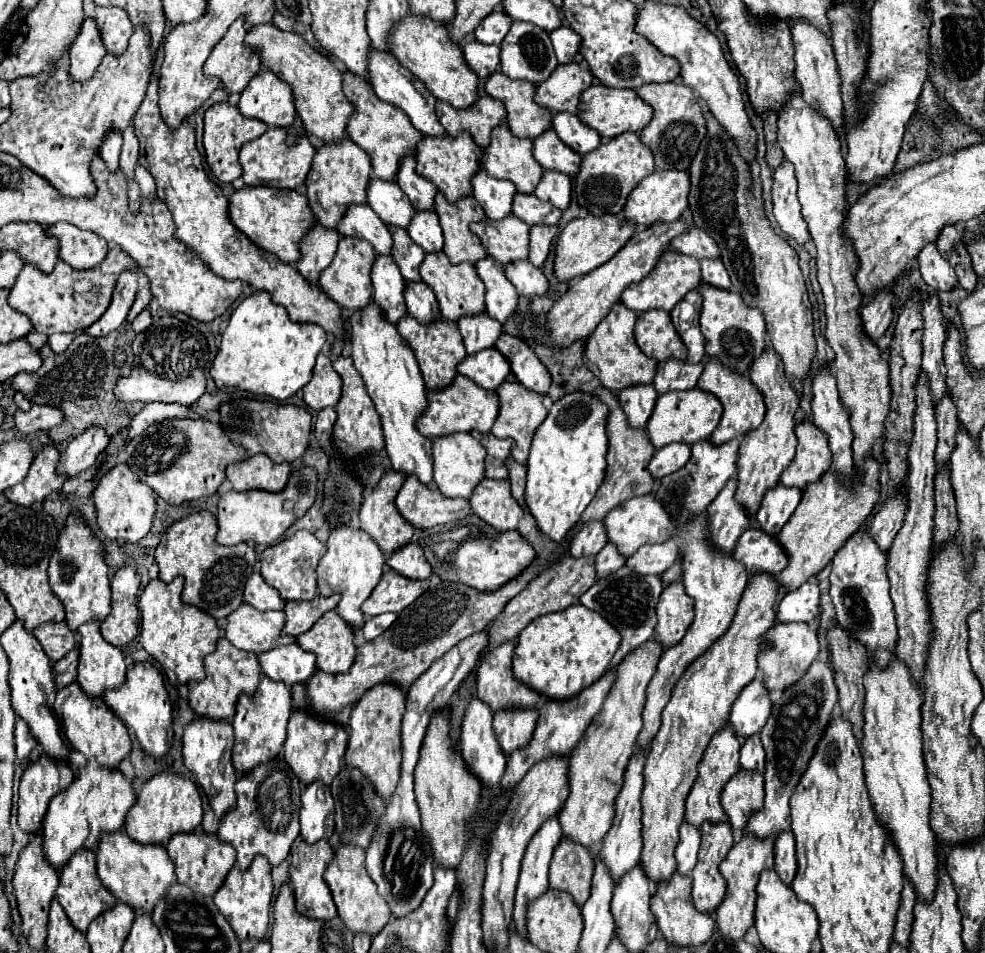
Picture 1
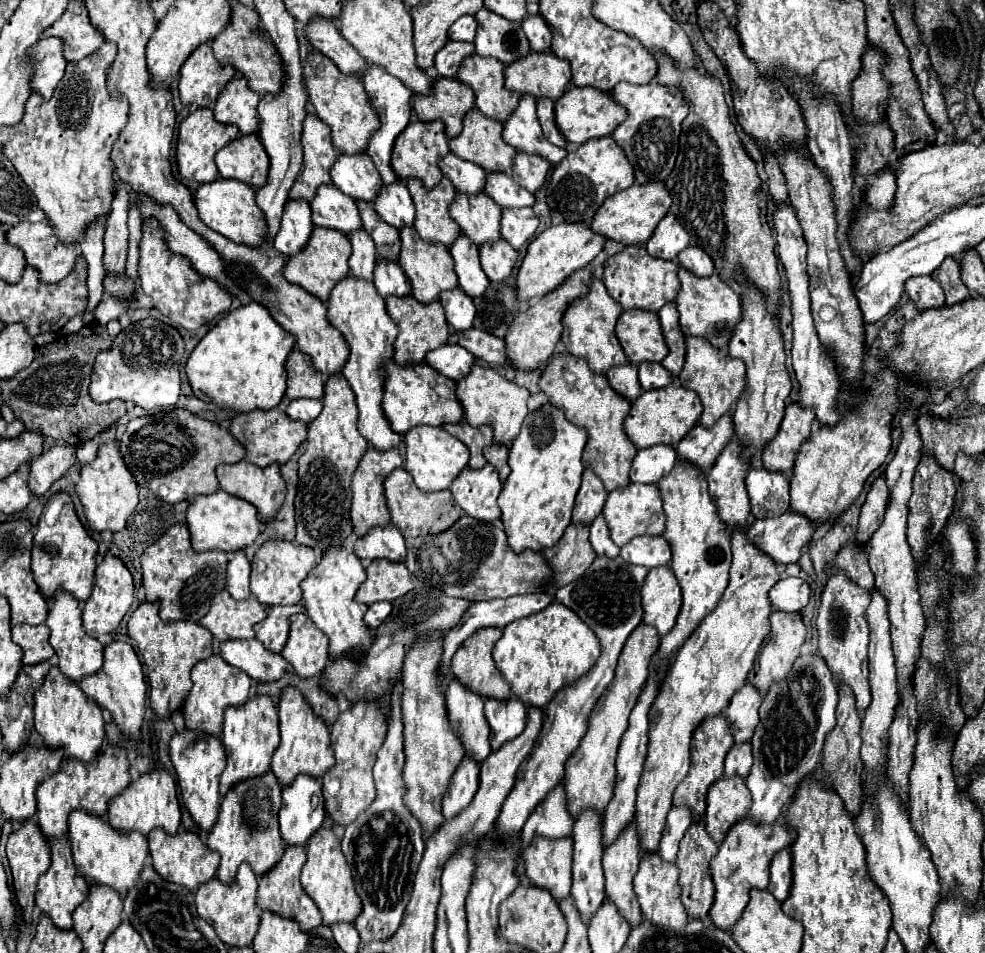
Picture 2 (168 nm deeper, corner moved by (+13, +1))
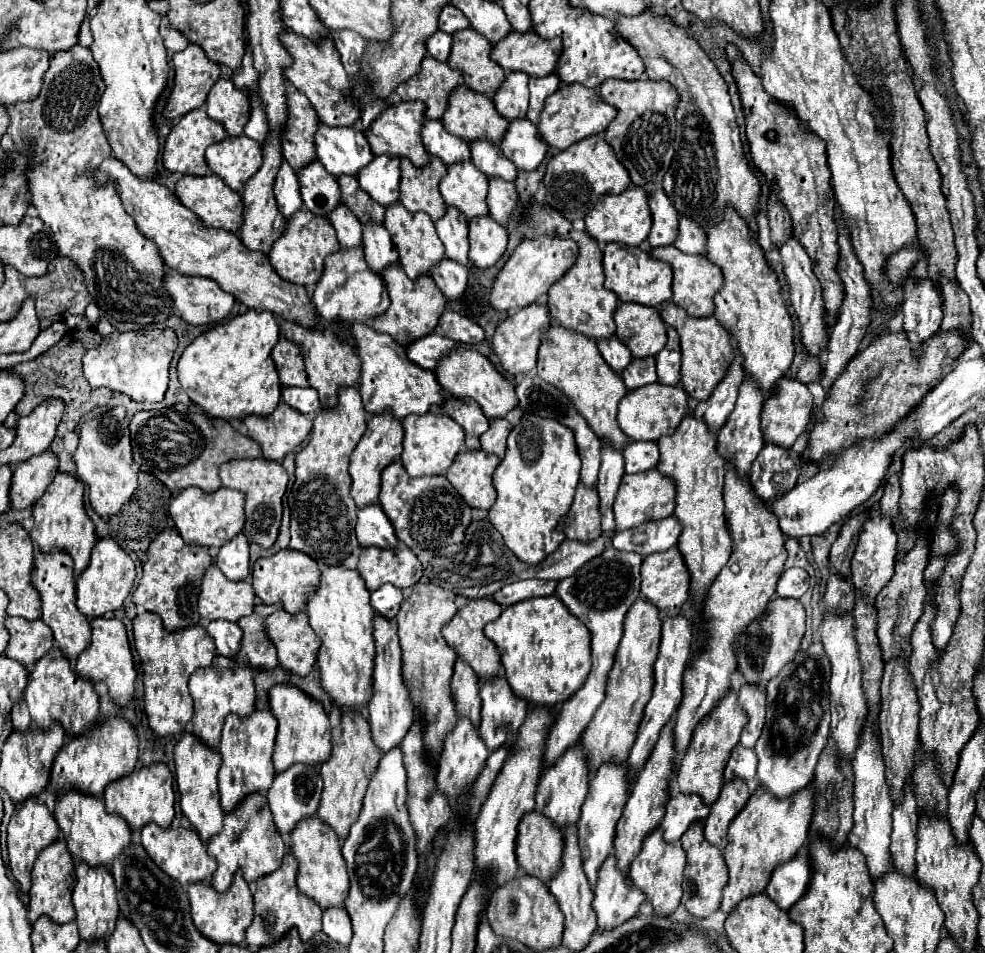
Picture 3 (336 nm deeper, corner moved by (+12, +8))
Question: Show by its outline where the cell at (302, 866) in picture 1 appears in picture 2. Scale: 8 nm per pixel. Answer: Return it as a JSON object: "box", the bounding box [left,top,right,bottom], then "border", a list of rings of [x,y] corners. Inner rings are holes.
{"box":[258,846,322,930],"border":[[[288,846],[282,860],[262,876],[262,882],[258,888],[258,904],[260,908],[264,910],[268,908],[278,916],[296,920],[302,930],[312,930],[322,924],[322,918],[312,898],[308,898],[308,894],[304,894],[304,888],[300,886],[300,870],[304,866],[304,858],[306,858],[304,846]]]}

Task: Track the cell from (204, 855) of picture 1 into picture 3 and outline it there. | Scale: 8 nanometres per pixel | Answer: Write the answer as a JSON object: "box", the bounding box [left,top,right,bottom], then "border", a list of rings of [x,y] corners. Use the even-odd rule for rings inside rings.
{"box":[141,823,215,885],"border":[[[147,823],[141,829],[141,843],[143,843],[147,855],[157,863],[157,867],[161,867],[169,877],[177,879],[181,885],[209,881],[211,875],[215,873],[215,859],[207,855],[203,841],[199,839],[197,831],[193,831],[193,829],[185,829],[185,827],[161,829],[155,823]]]}

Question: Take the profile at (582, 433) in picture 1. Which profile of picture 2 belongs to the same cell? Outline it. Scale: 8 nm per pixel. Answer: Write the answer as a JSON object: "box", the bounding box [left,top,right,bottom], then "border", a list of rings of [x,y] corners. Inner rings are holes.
{"box":[498,404,588,552],"border":[[[546,404],[524,418],[522,430],[510,448],[510,476],[502,486],[498,504],[502,510],[504,532],[512,550],[526,548],[540,552],[552,546],[568,528],[574,508],[574,498],[582,480],[582,452],[588,434],[582,426],[566,420],[564,410]]]}

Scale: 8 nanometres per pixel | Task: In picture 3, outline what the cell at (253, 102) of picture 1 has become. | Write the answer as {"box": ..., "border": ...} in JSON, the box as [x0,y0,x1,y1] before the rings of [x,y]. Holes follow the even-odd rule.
{"box":[205,79,249,137],"border":[[[219,79],[209,89],[205,111],[213,121],[225,127],[227,135],[237,137],[249,119],[249,95],[247,91],[235,89],[229,79]]]}

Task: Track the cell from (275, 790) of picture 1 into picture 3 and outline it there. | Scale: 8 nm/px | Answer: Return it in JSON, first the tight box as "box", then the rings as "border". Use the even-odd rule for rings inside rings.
{"box":[207,793,285,893],"border":[[[253,793],[233,813],[225,815],[225,827],[207,843],[207,853],[217,861],[217,871],[213,873],[211,885],[219,893],[229,889],[237,871],[243,871],[243,879],[247,879],[247,883],[253,883],[259,877],[273,873],[281,865],[281,859],[285,855],[285,843],[273,825],[265,795]]]}

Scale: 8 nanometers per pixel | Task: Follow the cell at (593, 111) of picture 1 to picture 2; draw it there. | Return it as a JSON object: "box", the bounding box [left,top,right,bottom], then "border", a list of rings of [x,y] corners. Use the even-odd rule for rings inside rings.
{"box":[554,86,628,144],"border":[[[572,86],[562,98],[556,100],[554,112],[560,132],[572,144],[584,144],[586,140],[592,138],[610,136],[616,130],[616,126],[620,126],[620,122],[624,122],[624,118],[628,116],[624,106],[616,104],[616,100],[610,98],[608,92],[594,90],[594,88],[578,88],[578,86]]]}

